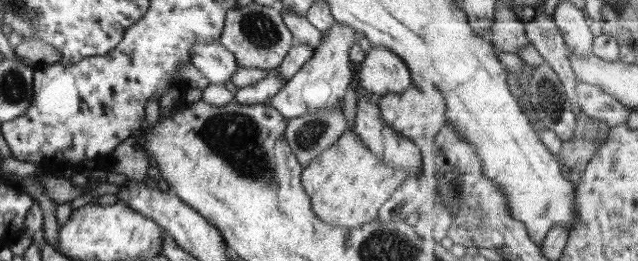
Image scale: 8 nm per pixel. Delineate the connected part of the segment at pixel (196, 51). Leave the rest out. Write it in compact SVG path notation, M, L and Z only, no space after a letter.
M219 41L198 43L190 47L191 63L210 84L223 84L230 86L232 74L238 65L230 51Z

